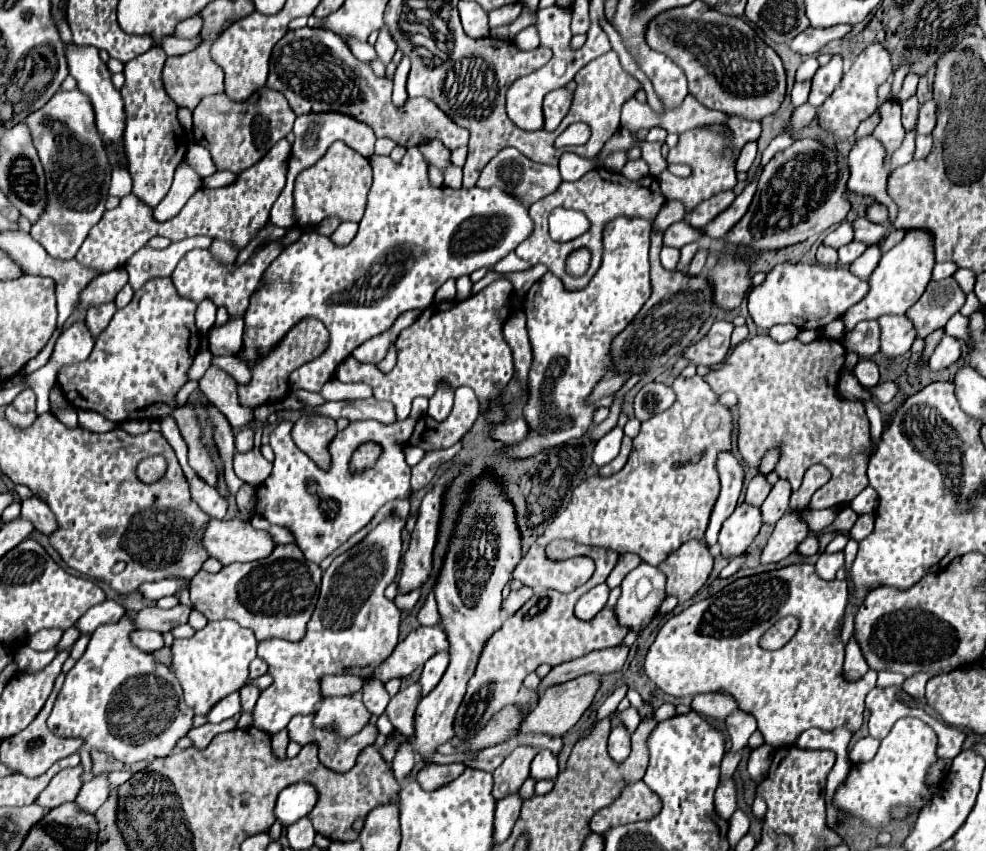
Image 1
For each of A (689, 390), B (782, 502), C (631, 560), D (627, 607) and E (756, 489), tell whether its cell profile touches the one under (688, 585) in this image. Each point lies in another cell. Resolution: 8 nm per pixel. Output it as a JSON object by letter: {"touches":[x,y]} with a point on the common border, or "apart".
{"A":{"touches":[678,548]},"B":"apart","C":"apart","D":{"touches":[665,579]},"E":"apart"}

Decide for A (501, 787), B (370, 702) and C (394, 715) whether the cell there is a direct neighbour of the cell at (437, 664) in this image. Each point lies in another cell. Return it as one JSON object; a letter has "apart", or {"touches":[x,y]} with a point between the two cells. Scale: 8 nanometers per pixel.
{"A":"apart","B":"apart","C":{"touches":[419,689]}}

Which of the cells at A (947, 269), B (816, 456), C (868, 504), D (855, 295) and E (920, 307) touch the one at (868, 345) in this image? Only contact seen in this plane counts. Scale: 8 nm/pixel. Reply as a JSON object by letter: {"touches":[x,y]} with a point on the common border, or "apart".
{"A":"apart","B":{"touches":[842,345]},"C":"apart","D":"apart","E":"apart"}

